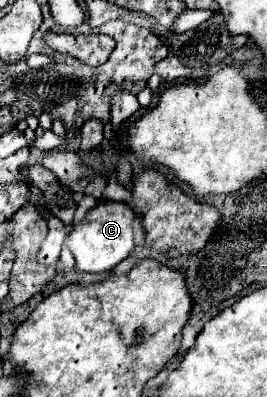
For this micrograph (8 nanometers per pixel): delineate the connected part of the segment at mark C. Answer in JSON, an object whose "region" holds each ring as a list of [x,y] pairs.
{"region":[[[98,202],[96,208],[88,210],[82,222],[78,222],[68,234],[68,246],[74,254],[76,268],[90,274],[108,274],[130,256],[134,248],[134,220],[136,214],[124,202]]]}

